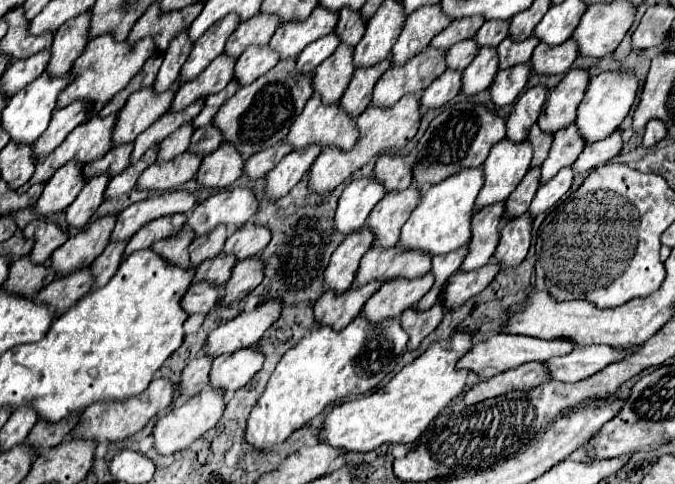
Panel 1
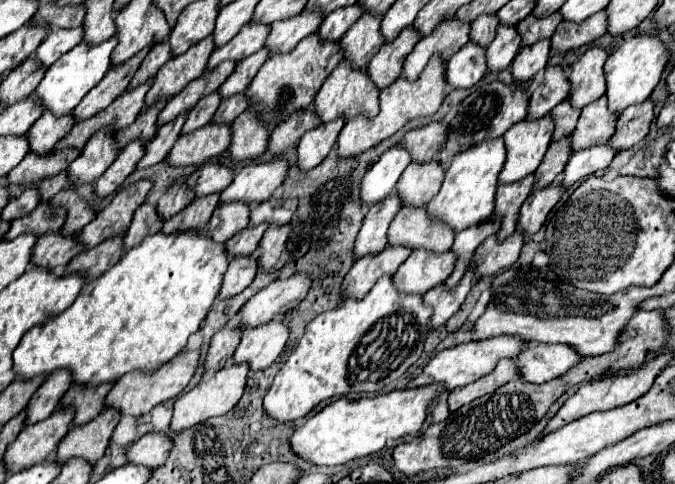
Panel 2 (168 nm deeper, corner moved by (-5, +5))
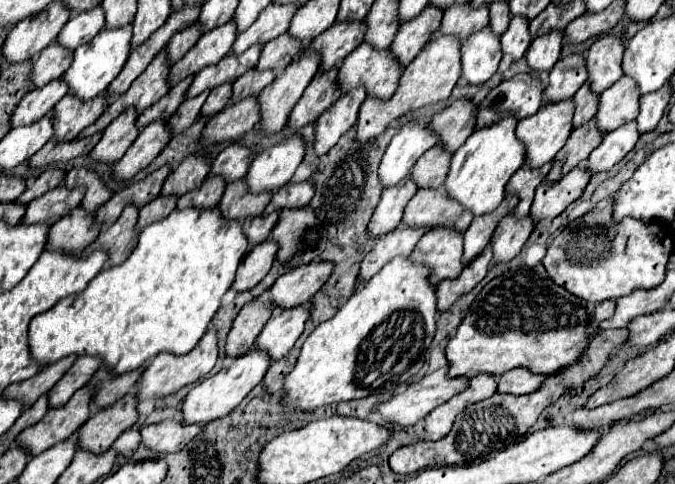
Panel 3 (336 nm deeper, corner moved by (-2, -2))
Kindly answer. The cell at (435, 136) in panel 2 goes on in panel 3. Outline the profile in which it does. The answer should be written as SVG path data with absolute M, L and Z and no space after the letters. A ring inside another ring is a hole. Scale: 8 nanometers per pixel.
M471 99L453 101L449 107L433 115L429 129L439 133L441 143L445 143L447 149L453 153L475 131L475 113L477 105Z

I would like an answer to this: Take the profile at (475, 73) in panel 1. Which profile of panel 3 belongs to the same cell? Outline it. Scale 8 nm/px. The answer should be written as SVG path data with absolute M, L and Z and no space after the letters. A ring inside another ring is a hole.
M513 17L509 29L501 35L501 47L505 55L511 55L515 61L525 55L531 45L529 37L529 19L527 17Z

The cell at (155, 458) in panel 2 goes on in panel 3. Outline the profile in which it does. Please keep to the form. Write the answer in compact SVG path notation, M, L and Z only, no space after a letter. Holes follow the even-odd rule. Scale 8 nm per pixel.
M171 417L155 425L141 427L143 443L157 453L175 453L183 449L193 437L203 431L203 425L185 425L183 421Z

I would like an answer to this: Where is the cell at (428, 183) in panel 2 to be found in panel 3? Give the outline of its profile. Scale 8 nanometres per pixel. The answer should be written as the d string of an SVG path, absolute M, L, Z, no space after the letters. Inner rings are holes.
M443 143L425 151L425 155L417 159L411 171L411 177L415 179L417 187L429 187L429 189L443 187L449 171L449 159L451 159L451 153Z

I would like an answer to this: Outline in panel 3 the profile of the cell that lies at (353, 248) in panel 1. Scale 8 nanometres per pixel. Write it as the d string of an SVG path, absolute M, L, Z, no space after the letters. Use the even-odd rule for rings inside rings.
M411 175L405 177L405 181L393 185L393 189L385 189L369 223L369 233L373 237L391 233L401 223L401 213L415 193L417 193L417 185L411 179Z

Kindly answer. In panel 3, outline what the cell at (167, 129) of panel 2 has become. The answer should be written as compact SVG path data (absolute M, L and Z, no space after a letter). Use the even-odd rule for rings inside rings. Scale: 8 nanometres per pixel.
M205 91L205 93L197 95L197 97L189 97L189 99L185 99L185 101L179 105L179 109L175 111L175 115L173 115L171 121L169 121L171 127L173 127L173 135L177 135L177 133L181 133L183 129L187 129L187 127L199 117L199 111L201 111L207 95L209 95L209 91Z

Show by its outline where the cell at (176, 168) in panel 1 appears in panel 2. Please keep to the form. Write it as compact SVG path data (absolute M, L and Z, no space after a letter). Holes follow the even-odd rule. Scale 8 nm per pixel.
M206 124L204 128L184 134L178 138L174 148L168 152L166 162L174 168L200 166L214 156L220 156L228 148L230 126Z

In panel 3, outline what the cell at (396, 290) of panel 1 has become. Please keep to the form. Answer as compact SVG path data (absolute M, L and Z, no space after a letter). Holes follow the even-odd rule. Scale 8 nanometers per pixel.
M431 229L427 231L411 253L413 261L421 261L431 267L431 281L455 279L463 271L463 235L453 229Z

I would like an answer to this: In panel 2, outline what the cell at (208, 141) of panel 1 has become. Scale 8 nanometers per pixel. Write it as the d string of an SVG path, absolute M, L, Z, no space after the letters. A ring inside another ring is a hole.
M236 94L232 98L226 98L220 102L214 118L212 118L212 124L232 124L240 112L246 110L246 98L244 94Z

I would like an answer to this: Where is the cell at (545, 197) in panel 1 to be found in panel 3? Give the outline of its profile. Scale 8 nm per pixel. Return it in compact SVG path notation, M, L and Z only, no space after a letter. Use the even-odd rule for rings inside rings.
M631 121L629 125L621 125L621 129L607 133L603 143L589 155L587 169L591 173L611 169L615 163L619 163L635 147L637 139L639 139L637 121Z

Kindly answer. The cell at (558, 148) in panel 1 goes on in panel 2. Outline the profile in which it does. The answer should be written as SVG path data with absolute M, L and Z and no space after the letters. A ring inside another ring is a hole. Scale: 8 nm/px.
M606 96L584 106L576 128L570 134L572 152L608 142L608 138L614 134L616 118L618 118L618 114L610 114L606 108Z

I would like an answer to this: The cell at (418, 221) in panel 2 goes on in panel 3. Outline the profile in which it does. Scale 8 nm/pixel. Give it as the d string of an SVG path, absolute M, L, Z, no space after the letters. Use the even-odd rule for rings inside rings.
M419 189L413 199L409 201L401 225L409 227L451 227L459 233L465 233L469 223L473 219L473 213L467 209L461 209L455 201L449 201L449 195L445 189Z

